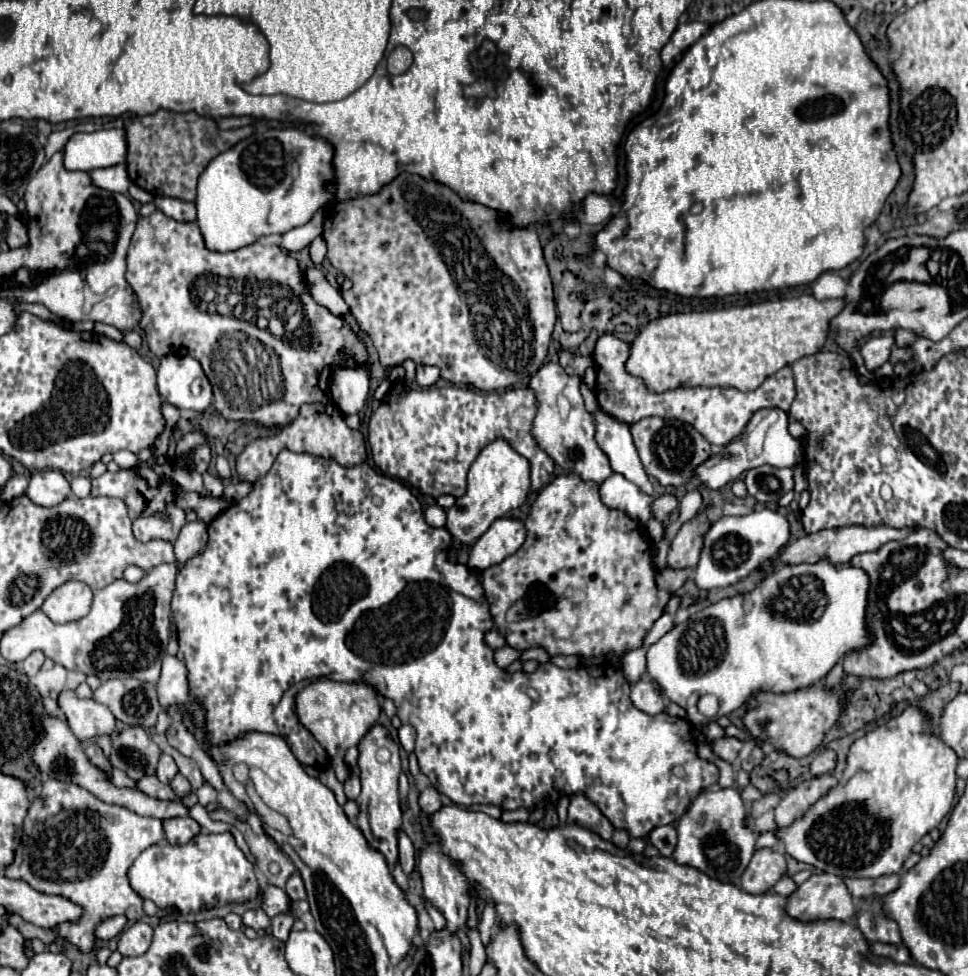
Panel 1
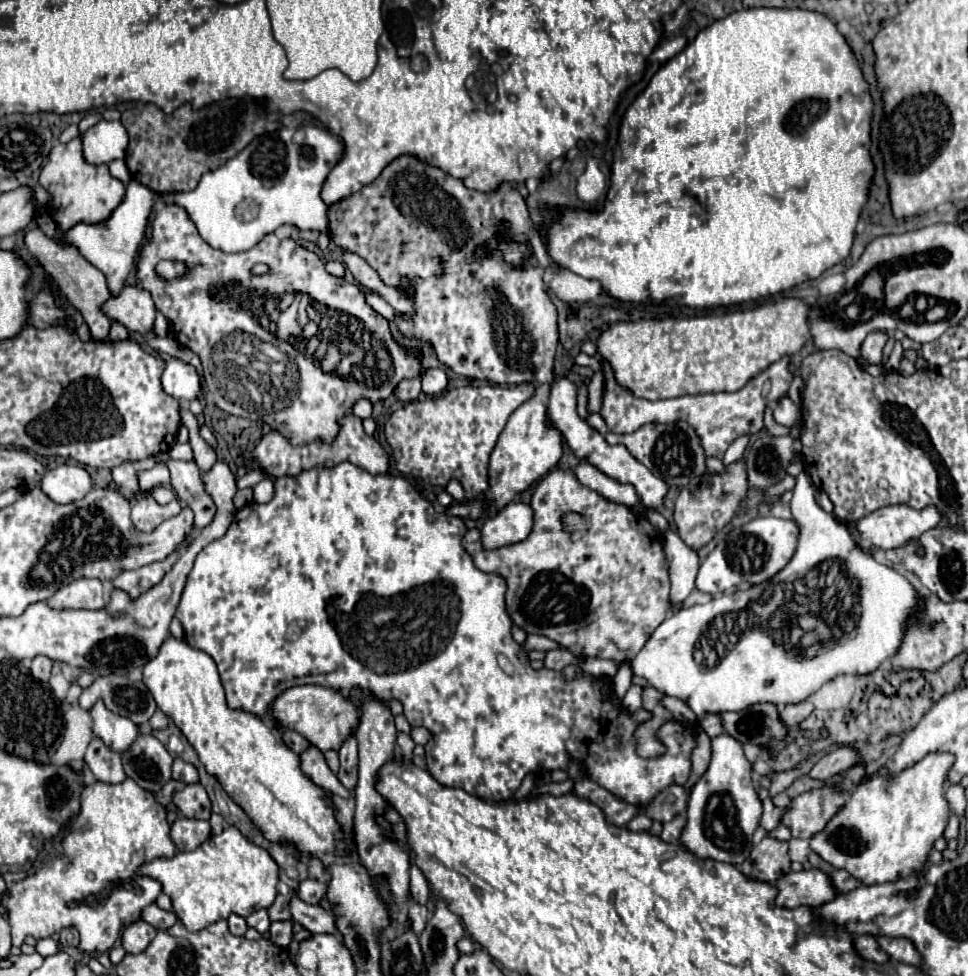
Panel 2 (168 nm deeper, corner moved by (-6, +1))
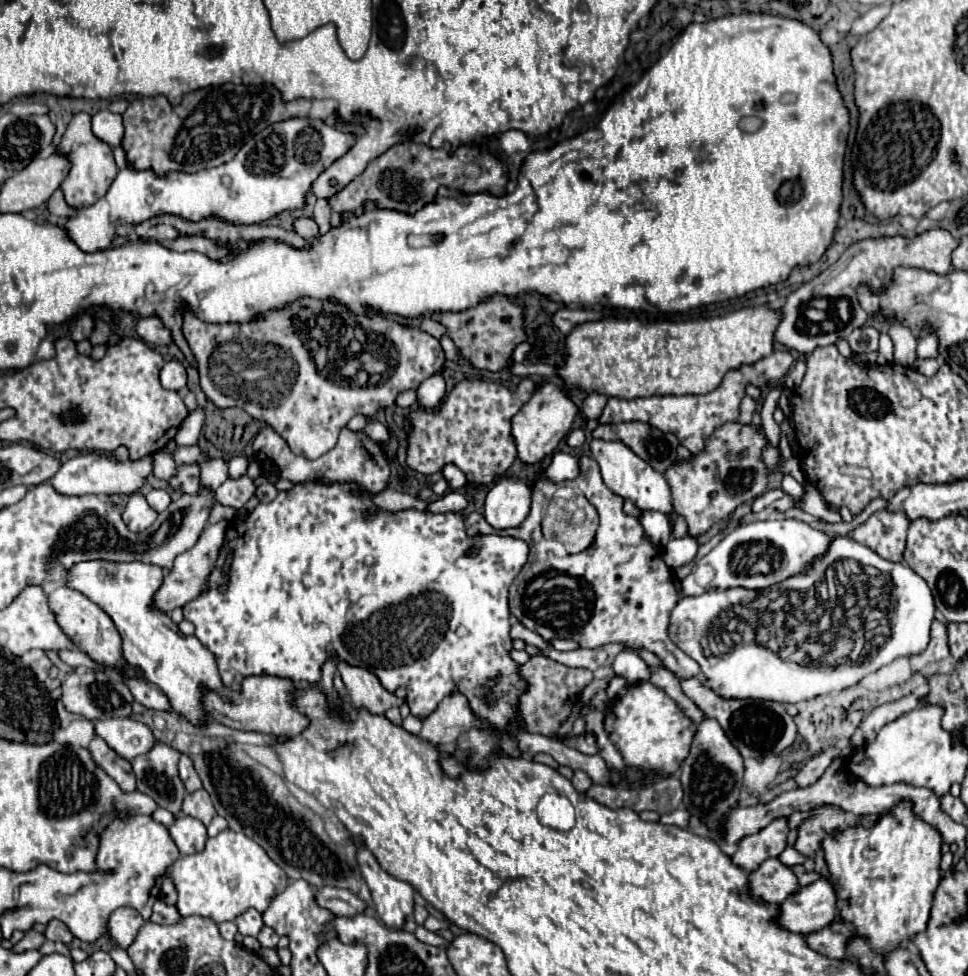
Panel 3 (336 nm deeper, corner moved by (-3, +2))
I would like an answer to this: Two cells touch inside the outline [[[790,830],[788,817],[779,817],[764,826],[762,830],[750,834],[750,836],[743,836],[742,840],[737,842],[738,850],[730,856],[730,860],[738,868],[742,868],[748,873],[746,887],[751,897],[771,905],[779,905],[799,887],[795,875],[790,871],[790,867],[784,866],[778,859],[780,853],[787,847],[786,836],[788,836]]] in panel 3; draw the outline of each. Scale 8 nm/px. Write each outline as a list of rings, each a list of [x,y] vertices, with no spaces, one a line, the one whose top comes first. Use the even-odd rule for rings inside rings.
[[[788,817],[772,820],[762,830],[743,836],[737,842],[738,850],[730,856],[730,860],[746,873],[753,872],[763,860],[780,856],[787,847],[786,836],[790,830]]]
[[[777,858],[763,860],[753,872],[748,873],[747,891],[751,897],[771,905],[779,905],[799,887],[790,867]]]

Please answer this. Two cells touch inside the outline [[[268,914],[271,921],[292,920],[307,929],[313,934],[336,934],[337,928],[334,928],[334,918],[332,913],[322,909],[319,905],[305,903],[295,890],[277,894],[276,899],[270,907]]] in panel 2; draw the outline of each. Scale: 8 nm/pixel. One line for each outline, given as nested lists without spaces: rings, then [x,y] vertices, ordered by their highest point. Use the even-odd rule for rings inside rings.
[[[295,890],[287,891],[286,895],[283,892],[277,894],[276,899],[270,907],[268,907],[268,914],[271,921],[292,920],[290,916],[289,903],[290,897],[295,894]]]
[[[295,893],[290,897],[289,910],[292,921],[301,925],[303,929],[307,929],[313,934],[330,933],[337,935],[332,913],[322,909],[318,904],[305,903]]]

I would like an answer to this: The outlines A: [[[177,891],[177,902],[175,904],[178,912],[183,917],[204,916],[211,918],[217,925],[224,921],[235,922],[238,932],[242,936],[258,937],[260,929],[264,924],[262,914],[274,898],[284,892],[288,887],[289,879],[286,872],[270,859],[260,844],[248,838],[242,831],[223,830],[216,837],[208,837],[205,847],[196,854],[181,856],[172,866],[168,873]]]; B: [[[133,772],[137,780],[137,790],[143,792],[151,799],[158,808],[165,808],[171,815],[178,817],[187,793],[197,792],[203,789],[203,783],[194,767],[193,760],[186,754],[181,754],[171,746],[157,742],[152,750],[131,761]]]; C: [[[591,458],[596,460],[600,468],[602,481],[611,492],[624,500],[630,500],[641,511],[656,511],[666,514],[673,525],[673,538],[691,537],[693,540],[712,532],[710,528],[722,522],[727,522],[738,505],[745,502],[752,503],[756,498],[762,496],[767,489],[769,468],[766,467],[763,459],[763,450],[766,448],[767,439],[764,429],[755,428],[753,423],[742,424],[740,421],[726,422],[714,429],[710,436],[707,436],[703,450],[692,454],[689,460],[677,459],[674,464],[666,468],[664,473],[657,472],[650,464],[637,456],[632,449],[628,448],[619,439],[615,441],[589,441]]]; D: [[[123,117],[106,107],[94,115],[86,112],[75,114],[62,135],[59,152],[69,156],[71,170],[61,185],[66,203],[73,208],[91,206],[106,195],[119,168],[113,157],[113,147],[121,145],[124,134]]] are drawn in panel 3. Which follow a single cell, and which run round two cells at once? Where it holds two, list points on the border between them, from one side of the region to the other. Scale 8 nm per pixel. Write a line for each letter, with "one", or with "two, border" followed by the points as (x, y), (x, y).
A: two, border (261, 914), (254, 907), (249, 907), (232, 920)
B: two, border (181, 754), (178, 760), (178, 774), (187, 792)
C: two, border (663, 473), (663, 478), (670, 491), (671, 506), (684, 518), (689, 535)
D: two, border (91, 115), (91, 131), (112, 147)

